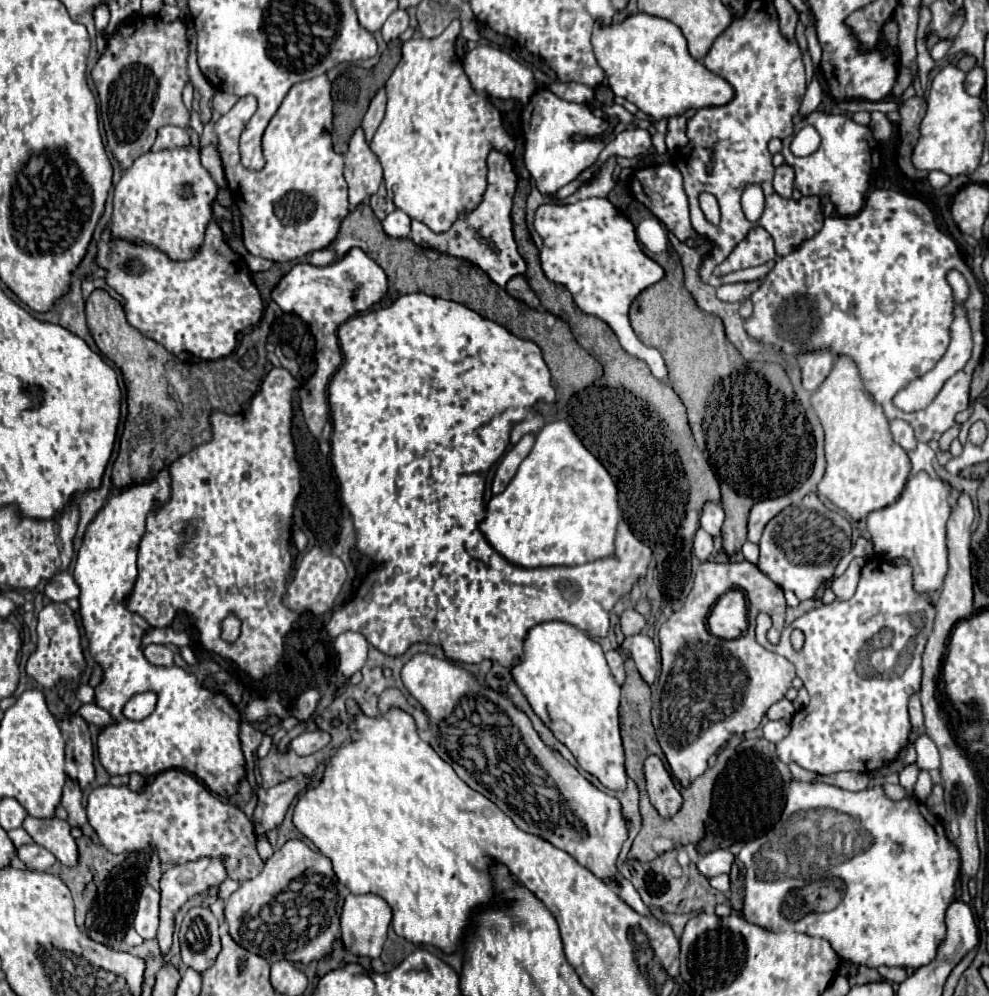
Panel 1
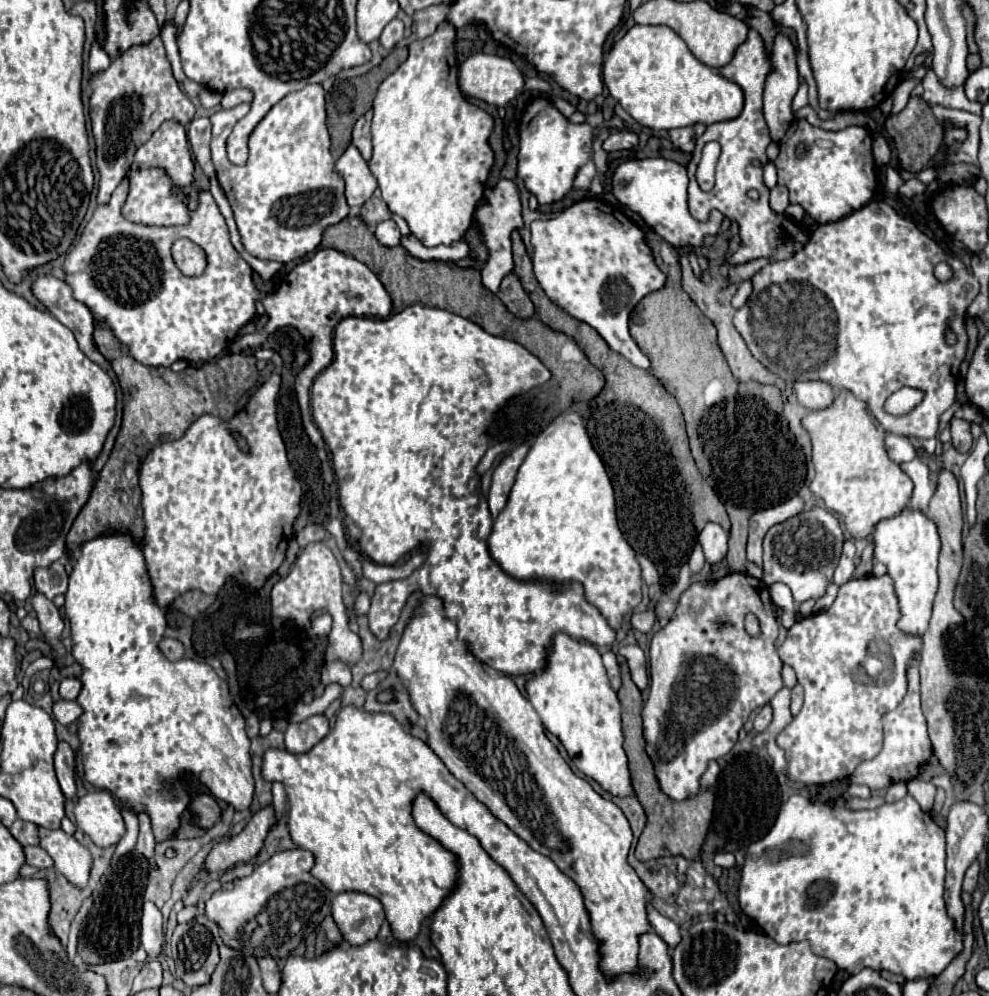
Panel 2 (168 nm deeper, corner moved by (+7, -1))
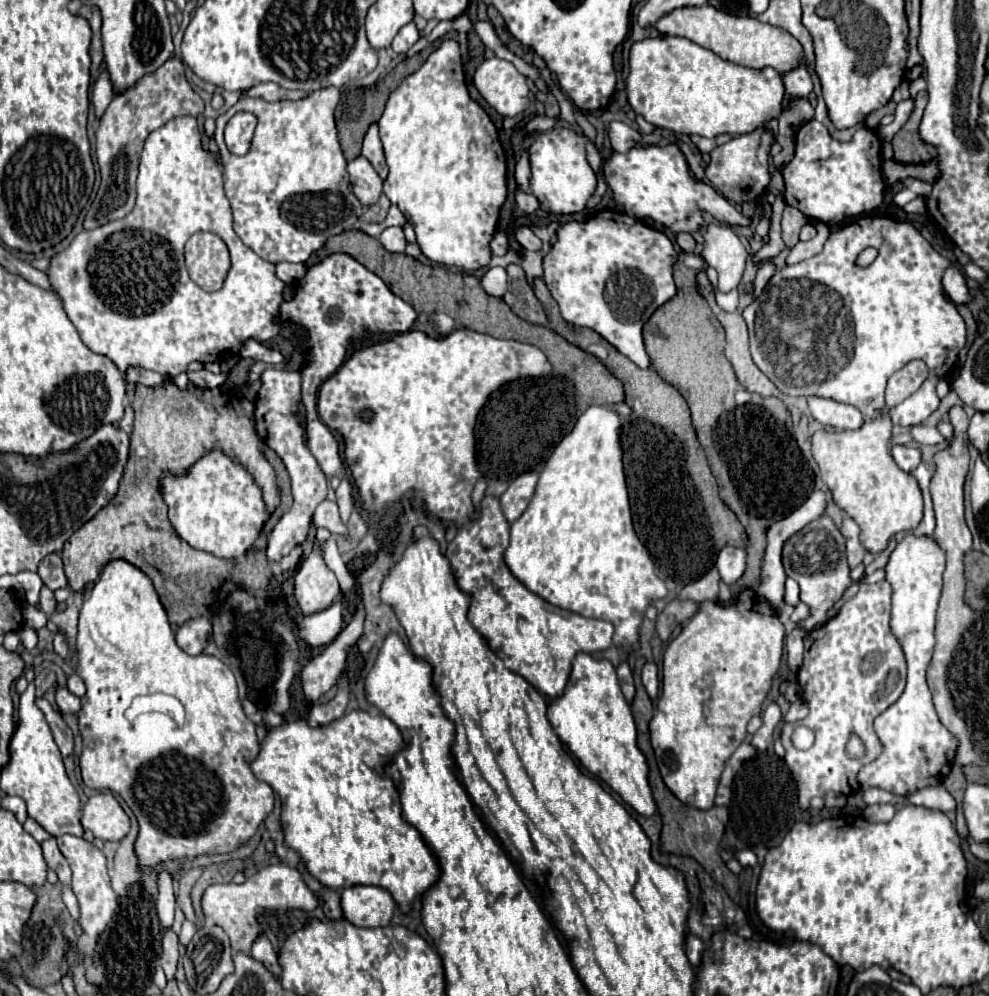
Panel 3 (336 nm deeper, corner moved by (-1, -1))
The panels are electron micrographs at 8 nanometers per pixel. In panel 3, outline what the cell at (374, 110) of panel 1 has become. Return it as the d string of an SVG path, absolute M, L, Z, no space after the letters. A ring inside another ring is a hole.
M372 123L366 137L364 137L364 145L362 145L362 155L372 163L372 167L376 169L376 173L386 179L388 175L388 167L386 167L386 161L384 161L384 149L382 149L382 143L380 143L380 137L378 137L378 125Z

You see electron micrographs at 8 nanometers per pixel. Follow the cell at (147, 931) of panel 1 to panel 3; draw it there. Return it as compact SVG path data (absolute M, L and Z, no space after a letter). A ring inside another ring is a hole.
M172 929L162 931L162 953L160 953L160 965L168 979L174 977L178 963L178 935Z

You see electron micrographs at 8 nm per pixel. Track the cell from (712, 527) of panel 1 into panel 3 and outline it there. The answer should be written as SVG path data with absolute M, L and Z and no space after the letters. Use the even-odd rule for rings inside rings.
M724 545L718 551L716 569L718 569L718 573L726 585L732 585L744 573L744 567L746 567L746 551L744 549Z

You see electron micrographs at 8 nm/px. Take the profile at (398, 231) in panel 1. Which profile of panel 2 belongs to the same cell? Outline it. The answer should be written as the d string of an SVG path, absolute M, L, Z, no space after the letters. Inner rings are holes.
M392 219L382 221L382 223L376 227L376 237L378 237L378 241L380 241L382 245L386 245L386 247L396 247L396 245L400 245L400 239L402 239L402 235L400 235L400 231L398 231L398 225L396 225Z

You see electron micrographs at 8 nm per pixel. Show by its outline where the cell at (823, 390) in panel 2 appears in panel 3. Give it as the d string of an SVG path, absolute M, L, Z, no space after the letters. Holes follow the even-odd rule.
M808 397L808 407L810 413L816 421L820 421L822 425L834 427L834 429L848 429L848 427L860 427L860 423L864 421L862 413L856 411L856 407L846 405L846 403L838 403L834 399L824 399L824 397Z

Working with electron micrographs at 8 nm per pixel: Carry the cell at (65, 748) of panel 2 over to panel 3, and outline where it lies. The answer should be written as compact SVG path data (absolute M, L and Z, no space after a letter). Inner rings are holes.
M38 697L38 699L36 699L36 705L44 711L46 721L48 721L48 725L50 725L50 729L52 729L52 733L54 733L54 741L56 741L56 745L60 747L62 757L64 757L64 759L70 757L70 755L74 753L74 735L72 735L70 727L64 723L62 715L60 715L58 711L54 711L52 705L50 705L44 697Z

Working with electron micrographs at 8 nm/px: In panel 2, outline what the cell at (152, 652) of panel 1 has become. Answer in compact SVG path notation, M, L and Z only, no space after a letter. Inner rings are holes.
M162 639L160 641L160 649L162 649L162 653L170 661L176 661L176 659L182 659L184 657L184 645L178 639Z

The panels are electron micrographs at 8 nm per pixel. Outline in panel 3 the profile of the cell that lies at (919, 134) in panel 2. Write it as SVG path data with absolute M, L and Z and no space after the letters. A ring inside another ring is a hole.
M920 91L914 99L914 111L910 115L910 119L906 121L906 125L894 135L892 145L894 145L894 159L898 163L910 163L910 165L918 165L918 163L926 163L930 159L936 157L936 147L924 143L918 135L918 127L922 121L922 113L928 101L928 93Z

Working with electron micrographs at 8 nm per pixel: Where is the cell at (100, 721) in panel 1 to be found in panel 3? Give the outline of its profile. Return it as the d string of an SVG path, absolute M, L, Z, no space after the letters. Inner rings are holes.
M66 687L56 689L56 705L62 715L76 715L80 711L80 697L72 695Z

